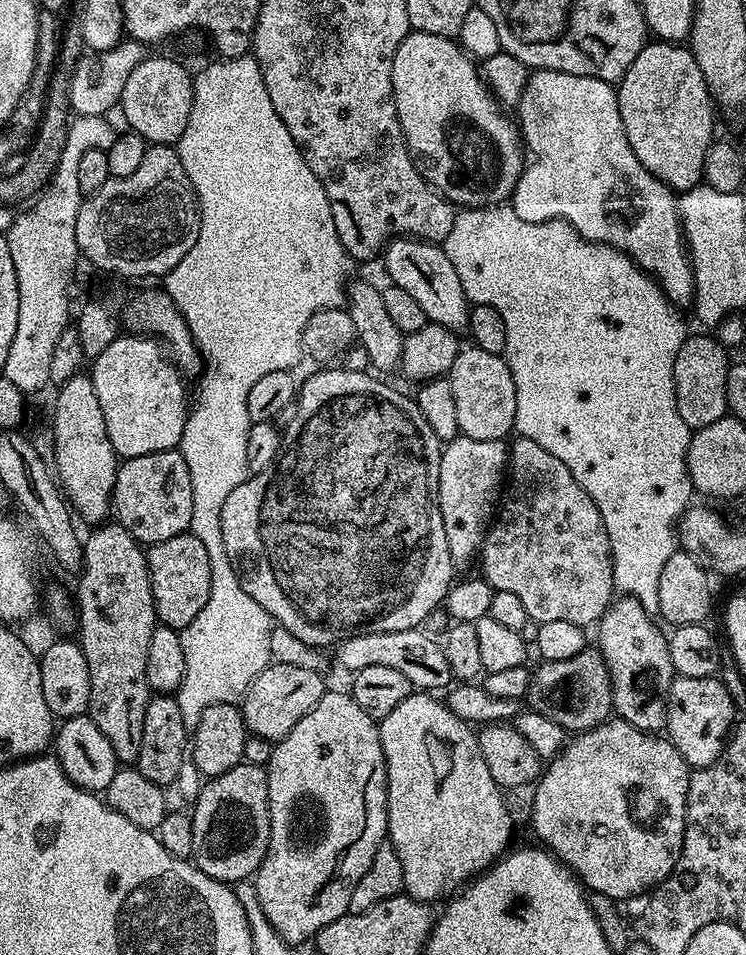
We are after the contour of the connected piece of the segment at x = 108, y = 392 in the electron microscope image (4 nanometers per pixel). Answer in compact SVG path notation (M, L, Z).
M148 334L117 335L116 340L110 342L110 346L106 346L106 350L102 350L102 354L98 354L91 364L90 375L98 394L98 406L102 406L108 441L117 457L127 458L179 449L190 411L190 392L188 396L184 389L185 377L170 359L165 345L159 339Z

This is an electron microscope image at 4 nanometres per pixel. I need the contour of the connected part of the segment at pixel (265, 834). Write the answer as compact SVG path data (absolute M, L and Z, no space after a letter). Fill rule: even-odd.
M241 762L221 776L211 777L191 805L190 817L193 824L191 859L197 868L229 886L255 877L270 838L267 771Z

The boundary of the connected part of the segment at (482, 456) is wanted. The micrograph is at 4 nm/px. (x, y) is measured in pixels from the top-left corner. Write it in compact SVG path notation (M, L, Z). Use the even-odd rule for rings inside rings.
M459 435L443 447L439 462L439 509L455 567L460 568L479 555L500 504L509 464L510 450L505 441Z

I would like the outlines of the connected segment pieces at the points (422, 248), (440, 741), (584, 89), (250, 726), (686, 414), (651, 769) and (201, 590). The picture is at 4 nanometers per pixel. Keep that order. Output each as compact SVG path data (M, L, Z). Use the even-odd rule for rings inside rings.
M393 238L388 241L383 253L384 268L388 271L391 287L406 290L426 310L426 318L434 324L441 324L457 334L468 326L470 302L462 290L462 281L454 271L450 258L446 258L443 247L431 240L415 238Z
M424 690L413 691L407 696L390 714L386 714L383 720L379 721L380 741L384 751L384 761L388 767L388 834L387 839L394 846L398 854L398 862L402 862L402 874L404 875L404 892L413 896L415 900L425 902L443 901L460 891L465 884L469 883L477 874L488 871L501 856L509 851L508 843L512 840L512 816L504 805L505 793L500 785L494 782L490 769L486 766L486 758L482 758L482 746L477 729L469 724L467 720L458 718L449 710L443 699L435 700L435 695Z
M539 70L533 71L528 77L526 86L524 87L524 93L520 99L518 105L518 111L520 111L520 120L518 116L518 127L520 129L520 135L522 137L522 143L529 153L532 152L536 155L536 165L525 167L524 173L521 174L518 180L518 186L512 191L512 199L510 201L510 206L514 210L514 214L518 214L518 218L522 218L522 222L546 222L547 220L565 220L568 224L574 226L574 230L578 230L580 234L587 240L593 240L596 244L609 244L611 248L617 248L620 252L624 252L630 259L633 260L639 268L648 273L653 280L659 283L660 288L663 290L664 295L672 301L673 304L677 306L686 306L693 303L693 296L695 294L695 282L692 277L692 260L688 257L688 250L684 243L684 228L680 225L680 215L678 214L678 206L676 205L677 193L671 188L667 188L664 183L658 178L654 178L654 174L650 174L650 170L646 170L642 166L642 162L638 162L638 158L634 158L634 150L630 150L630 142L626 138L626 130L622 126L622 114L618 114L618 98L616 97L616 88L613 85L607 84L604 80L599 80L598 78L590 78L589 76L571 76L570 74L562 74L561 72L541 72Z
M289 664L268 665L254 678L248 691L242 697L242 711L244 713L244 726L254 736L261 736L273 742L279 742L314 710L314 706L326 691L324 680L319 676L316 668L303 668Z
M715 335L692 336L684 341L678 358L674 358L674 390L678 402L678 414L689 430L705 428L710 422L718 422L728 412L726 402L726 376L730 367L729 349Z
M609 718L597 728L575 733L560 749L560 753L541 771L539 781L534 788L536 793L532 796L532 828L536 831L537 838L541 840L537 841L557 860L571 868L576 873L576 879L589 893L606 894L617 902L625 902L624 900L630 899L631 896L643 897L655 890L670 875L680 857L688 809L689 775L688 763L684 760L683 754L673 746L671 740L660 734L649 734L638 730L625 720Z
M187 531L174 538L166 538L166 542L151 545L146 555L157 621L165 628L177 630L190 626L190 622L202 614L202 606L206 606L212 589L210 554L206 554L206 546Z

